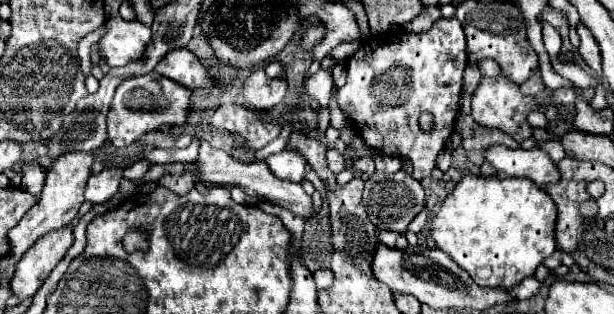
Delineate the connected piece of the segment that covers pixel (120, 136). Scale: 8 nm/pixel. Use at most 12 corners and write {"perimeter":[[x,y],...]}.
{"perimeter":[[148,73],[122,81],[108,137],[128,147],[162,125],[184,127],[190,93]]}

